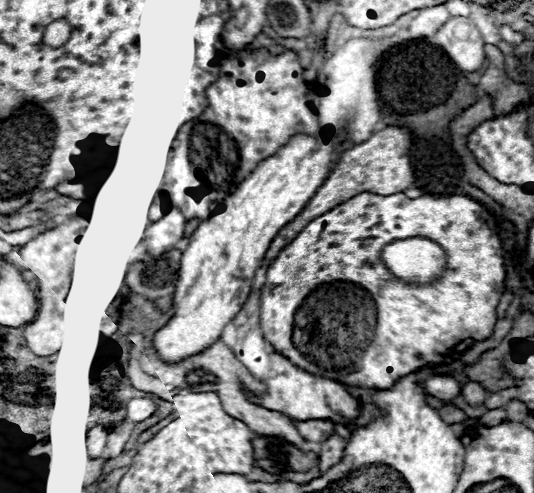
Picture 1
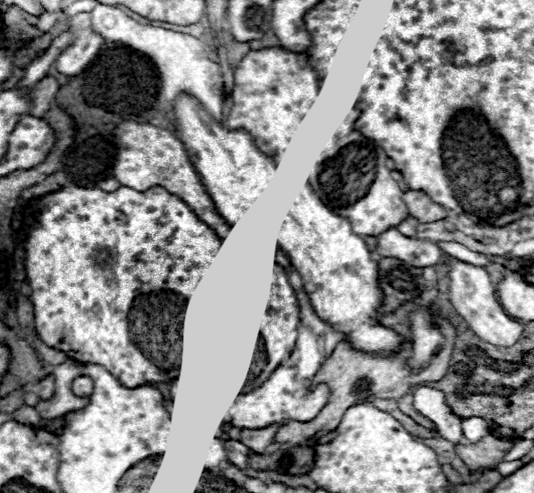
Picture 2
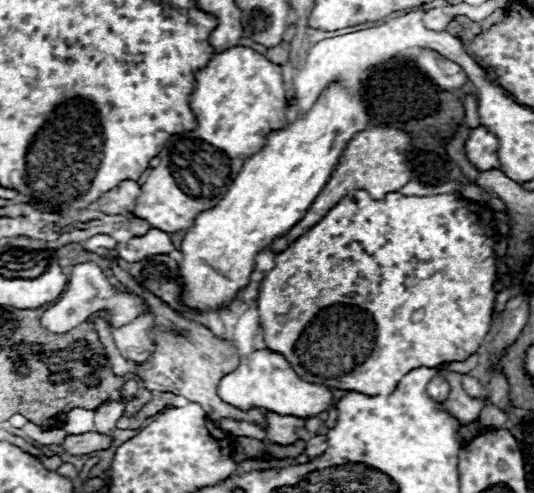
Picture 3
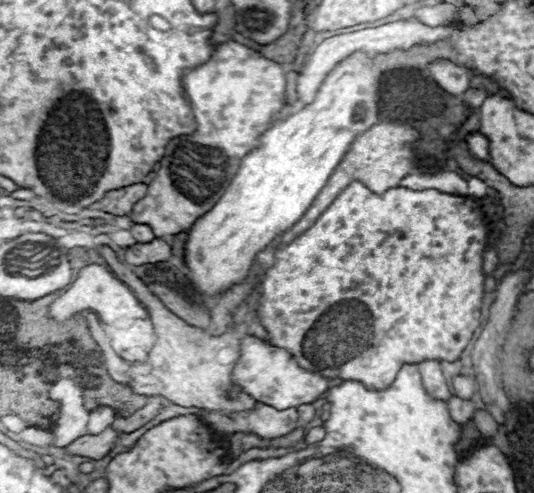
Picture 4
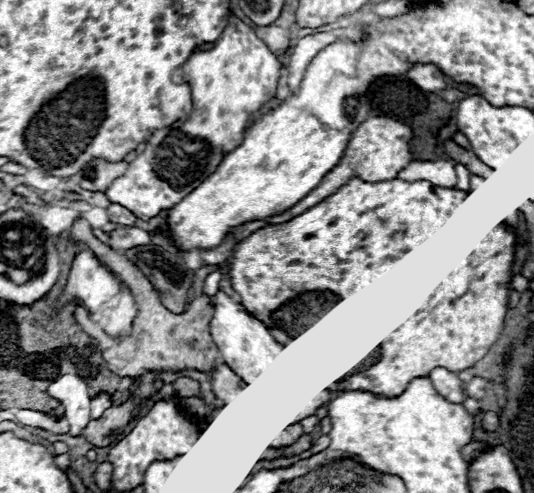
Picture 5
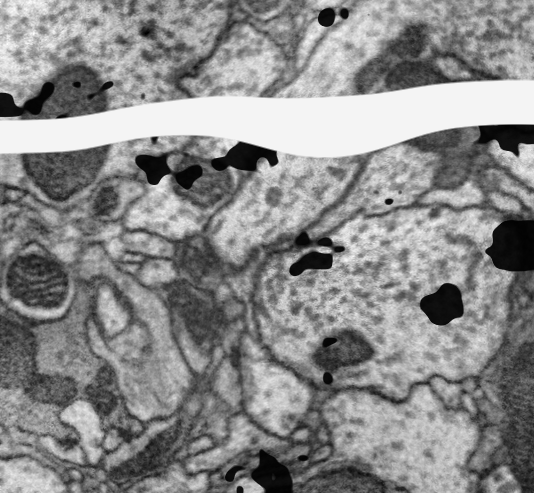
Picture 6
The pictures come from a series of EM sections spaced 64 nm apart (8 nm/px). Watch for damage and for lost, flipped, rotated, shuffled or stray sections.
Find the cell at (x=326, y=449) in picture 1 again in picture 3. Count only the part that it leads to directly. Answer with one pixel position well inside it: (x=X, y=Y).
(x=314, y=448)

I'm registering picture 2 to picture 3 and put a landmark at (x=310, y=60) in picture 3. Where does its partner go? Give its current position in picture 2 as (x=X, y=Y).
(x=204, y=53)

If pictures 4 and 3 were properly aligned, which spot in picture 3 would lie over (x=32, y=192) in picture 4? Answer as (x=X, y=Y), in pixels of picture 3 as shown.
(x=20, y=190)

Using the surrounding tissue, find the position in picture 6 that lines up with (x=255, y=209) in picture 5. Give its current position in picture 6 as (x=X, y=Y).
(x=272, y=237)

